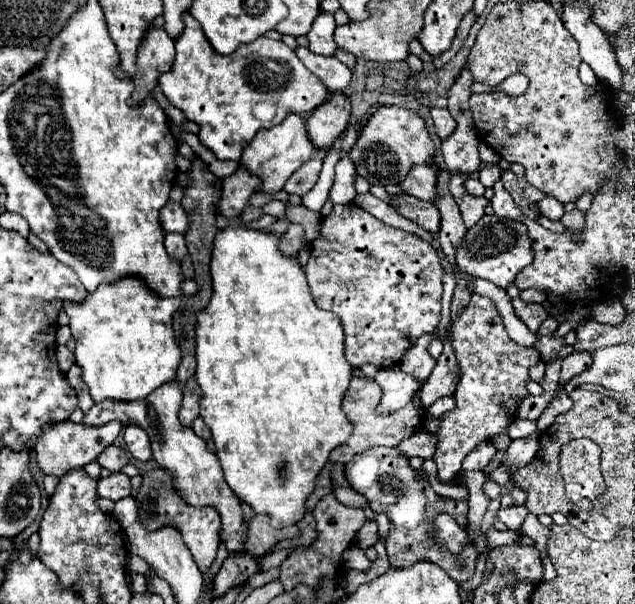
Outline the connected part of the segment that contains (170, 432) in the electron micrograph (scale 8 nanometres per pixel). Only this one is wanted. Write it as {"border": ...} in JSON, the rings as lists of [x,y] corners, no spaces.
{"border":[[[169,381],[155,389],[151,395],[147,395],[141,401],[99,401],[95,403],[89,413],[85,413],[83,423],[87,425],[103,425],[113,419],[121,423],[133,423],[143,427],[149,433],[153,459],[171,471],[175,479],[175,487],[179,487],[179,493],[185,497],[187,503],[195,507],[211,505],[219,509],[223,525],[221,525],[221,541],[227,545],[229,551],[243,551],[245,541],[245,529],[243,529],[243,515],[239,507],[239,499],[229,489],[229,485],[223,481],[219,459],[213,451],[207,449],[205,441],[193,433],[191,427],[183,427],[177,419],[177,413],[181,409],[181,387],[175,381]]]}

